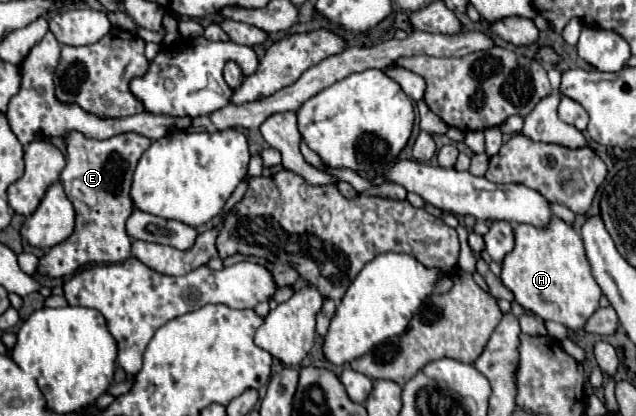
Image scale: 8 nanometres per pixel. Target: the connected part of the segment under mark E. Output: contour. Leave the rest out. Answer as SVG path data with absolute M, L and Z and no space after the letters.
M67 134L67 166L61 172L61 184L67 192L67 198L75 206L75 232L61 244L49 248L41 260L39 260L39 272L49 274L51 278L63 278L73 274L79 266L89 264L89 262L99 262L99 264L109 264L109 262L123 262L125 258L131 256L131 238L125 234L125 218L129 218L133 210L133 202L129 198L131 190L131 176L133 170L141 158L141 154L149 148L151 140L139 134L117 134L107 140L93 140L85 138L83 134Z

